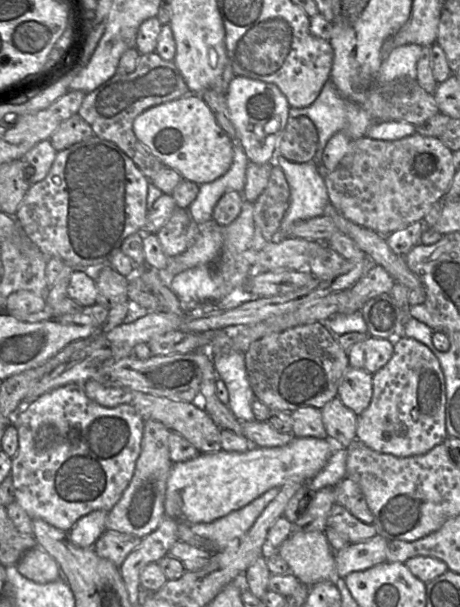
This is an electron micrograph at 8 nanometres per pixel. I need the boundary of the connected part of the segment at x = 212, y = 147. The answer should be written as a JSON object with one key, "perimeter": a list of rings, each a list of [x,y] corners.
{"perimeter":[[[197,94],[148,108],[135,118],[133,132],[165,166],[198,185],[212,182],[228,171],[237,143],[220,127],[206,102]]]}

